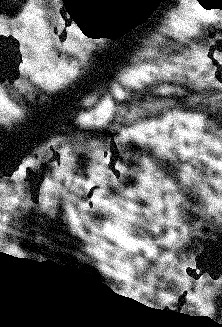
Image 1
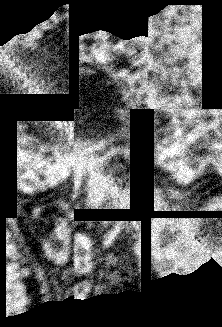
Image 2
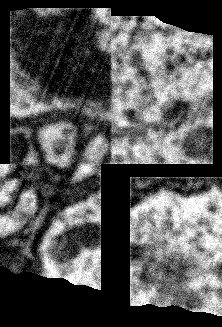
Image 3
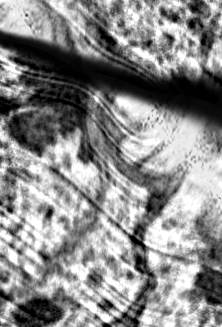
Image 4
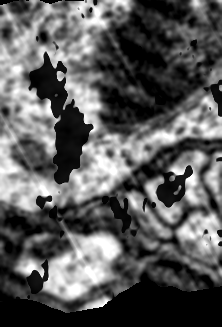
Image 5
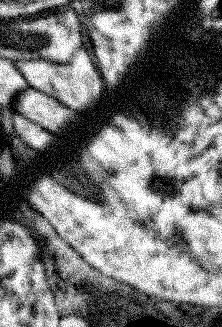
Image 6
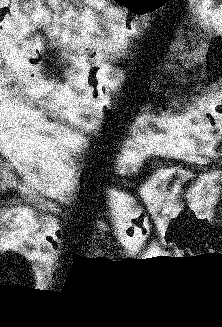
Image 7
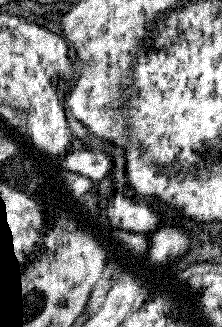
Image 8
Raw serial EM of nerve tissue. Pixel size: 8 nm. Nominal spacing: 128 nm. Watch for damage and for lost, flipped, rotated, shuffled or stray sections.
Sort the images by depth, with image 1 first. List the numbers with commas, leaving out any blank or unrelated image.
1, 8, 4, 3, 2, 5, 6, 7

